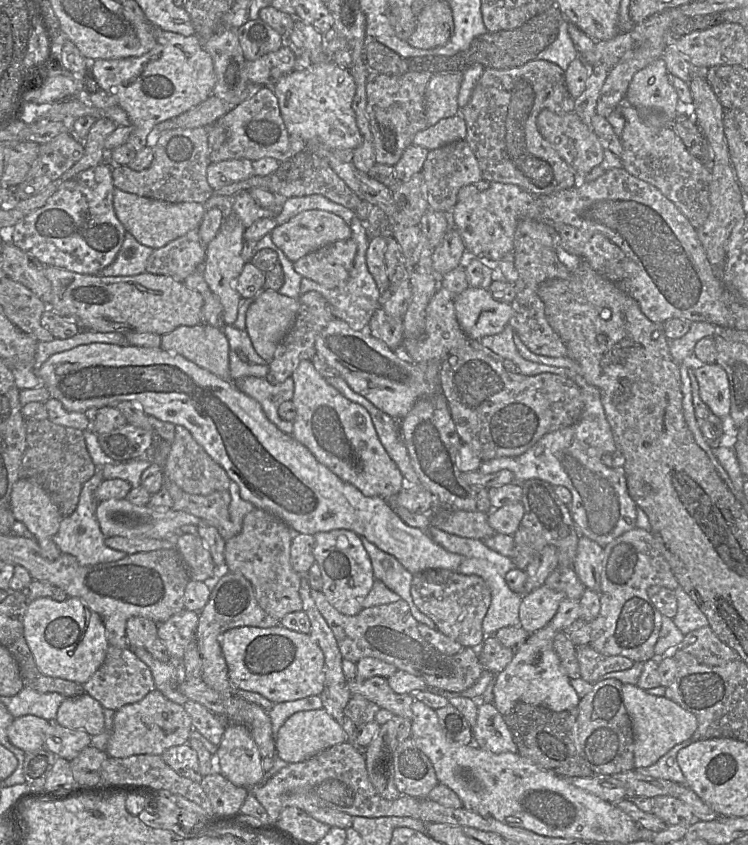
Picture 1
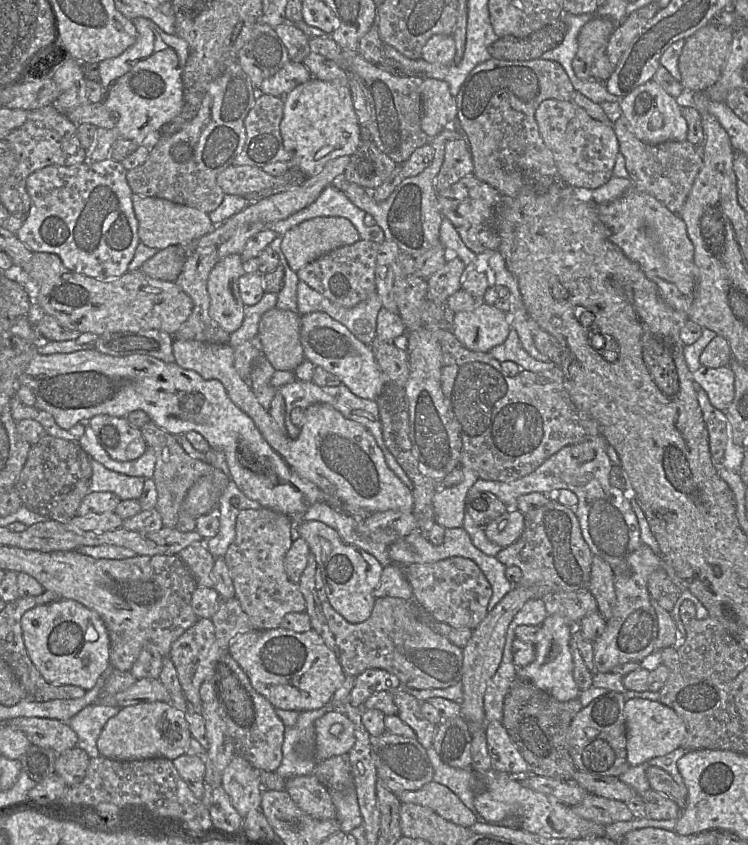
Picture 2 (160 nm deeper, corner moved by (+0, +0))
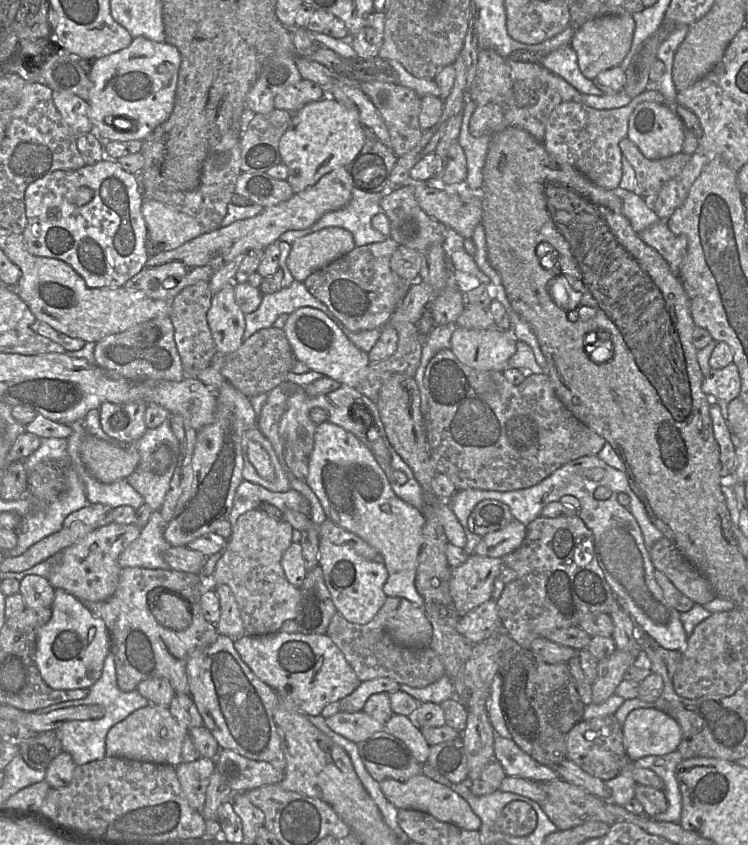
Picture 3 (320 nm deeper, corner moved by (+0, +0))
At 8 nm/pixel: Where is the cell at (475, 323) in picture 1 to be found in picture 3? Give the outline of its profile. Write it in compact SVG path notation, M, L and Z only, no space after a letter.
M457 326L451 339L451 350L454 355L465 365L480 371L503 371L508 360L516 352L517 339L511 330L502 331L497 327L486 330L466 329Z

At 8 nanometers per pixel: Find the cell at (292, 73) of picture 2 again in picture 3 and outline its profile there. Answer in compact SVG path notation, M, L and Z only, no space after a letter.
M301 79L285 88L274 98L275 107L295 113L305 105L321 100L327 93L316 83Z

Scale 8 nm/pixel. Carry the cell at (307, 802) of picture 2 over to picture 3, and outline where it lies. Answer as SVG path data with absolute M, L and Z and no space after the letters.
M221 749L215 760L215 769L224 777L233 793L246 793L262 786L279 784L285 778L285 770L279 770L268 762L247 759L238 753Z

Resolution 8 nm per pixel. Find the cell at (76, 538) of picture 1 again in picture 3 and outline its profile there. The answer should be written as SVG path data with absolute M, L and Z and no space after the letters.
M152 511L138 538L120 554L119 566L122 569L126 567L169 568L164 560L164 553L171 546L163 537L166 524L159 511Z

